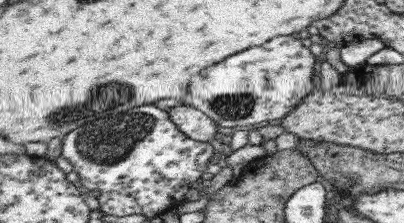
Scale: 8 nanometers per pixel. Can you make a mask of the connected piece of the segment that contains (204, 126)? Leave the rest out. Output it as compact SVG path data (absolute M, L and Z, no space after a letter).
M183 101L169 110L173 122L188 137L194 140L210 142L218 133L218 123L205 112L186 105Z

